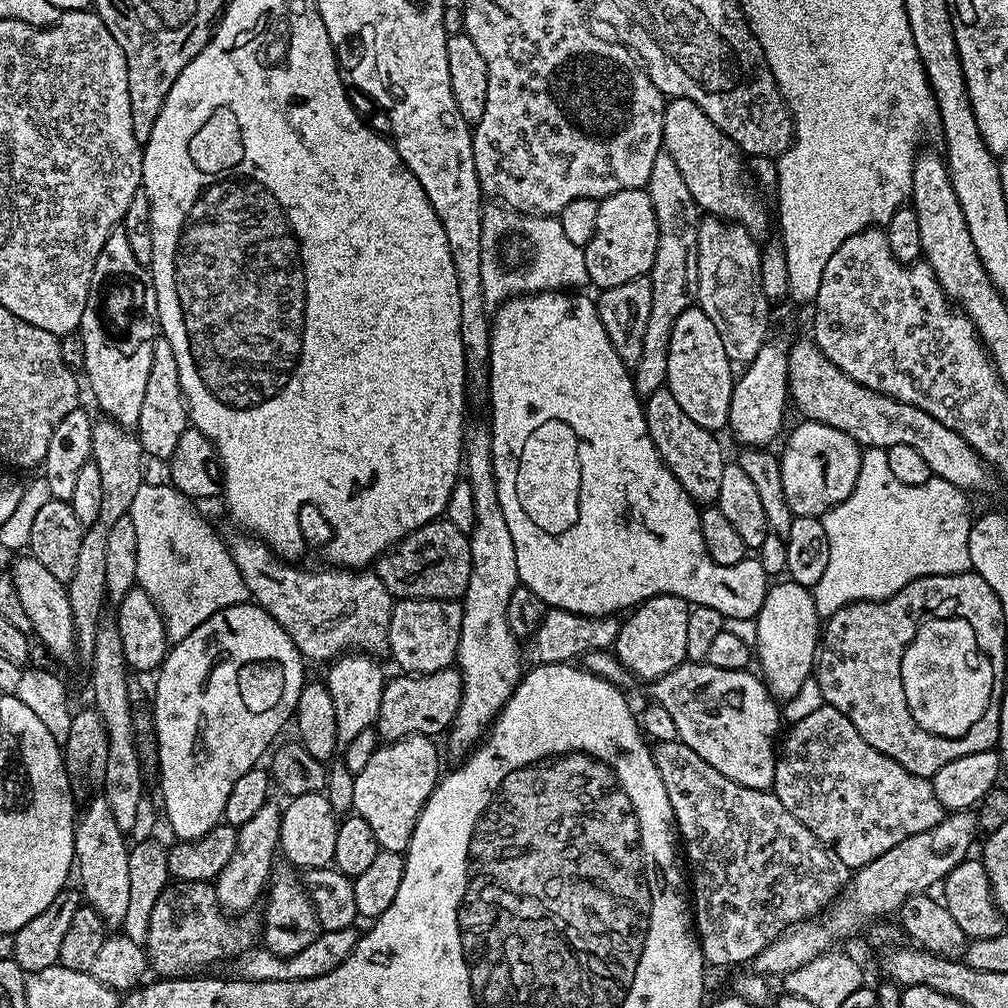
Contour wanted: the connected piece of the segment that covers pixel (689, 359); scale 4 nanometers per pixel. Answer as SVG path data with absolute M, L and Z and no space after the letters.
M700 307L687 308L674 322L668 351L668 378L666 386L674 394L678 406L686 410L693 422L698 422L713 434L728 428L730 398L734 383L734 364L728 359L722 346L717 327L707 318Z

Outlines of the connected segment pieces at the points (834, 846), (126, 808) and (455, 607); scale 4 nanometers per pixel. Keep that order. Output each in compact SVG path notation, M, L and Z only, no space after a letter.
M823 704L814 714L787 730L788 737L785 740L783 737L778 748L771 791L776 793L782 806L786 806L786 810L790 810L790 814L794 814L794 818L798 818L798 822L818 837L849 870L874 862L874 858L886 854L890 846L898 846L898 842L922 834L922 830L930 830L944 819L946 809L938 802L931 779L911 776L894 762L894 758L874 750L842 710Z
M106 618L101 621L98 634L95 635L94 654L88 664L90 664L90 688L94 694L92 704L102 715L102 722L107 732L106 773L103 778L102 795L113 811L118 828L128 834L138 820L142 804L144 768L133 730L134 710L130 708L128 692L130 674L122 651L122 638L113 619Z
M400 598L393 603L390 614L390 626L388 627L387 651L392 652L396 659L397 669L408 674L425 676L434 674L443 668L451 668L456 664L456 651L462 634L462 610L463 603L460 600L409 600Z

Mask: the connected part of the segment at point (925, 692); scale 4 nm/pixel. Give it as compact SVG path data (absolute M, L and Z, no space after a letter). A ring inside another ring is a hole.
M936 596L934 606L920 610L912 640L902 648L900 674L906 682L906 706L914 726L926 736L938 732L942 740L958 736L970 746L970 730L980 722L996 694L996 656L980 646L978 634L952 596Z

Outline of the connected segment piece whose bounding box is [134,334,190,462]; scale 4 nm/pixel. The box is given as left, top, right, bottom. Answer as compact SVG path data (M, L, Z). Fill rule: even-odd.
M163 334L154 342L154 358L150 358L150 378L146 382L146 395L142 398L142 414L138 414L135 433L140 437L145 457L161 462L171 460L178 438L190 427L188 406L178 378L178 362L174 362L174 346Z

